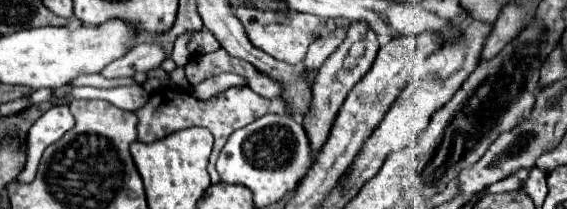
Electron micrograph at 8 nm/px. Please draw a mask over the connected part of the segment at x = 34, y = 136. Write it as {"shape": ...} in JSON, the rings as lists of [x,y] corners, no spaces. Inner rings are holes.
{"shape":[[[56,105],[56,107],[48,109],[28,131],[28,141],[30,141],[28,163],[26,163],[26,171],[22,171],[16,179],[32,181],[44,149],[48,145],[56,143],[72,127],[74,127],[74,117],[72,117],[68,105]]]}

